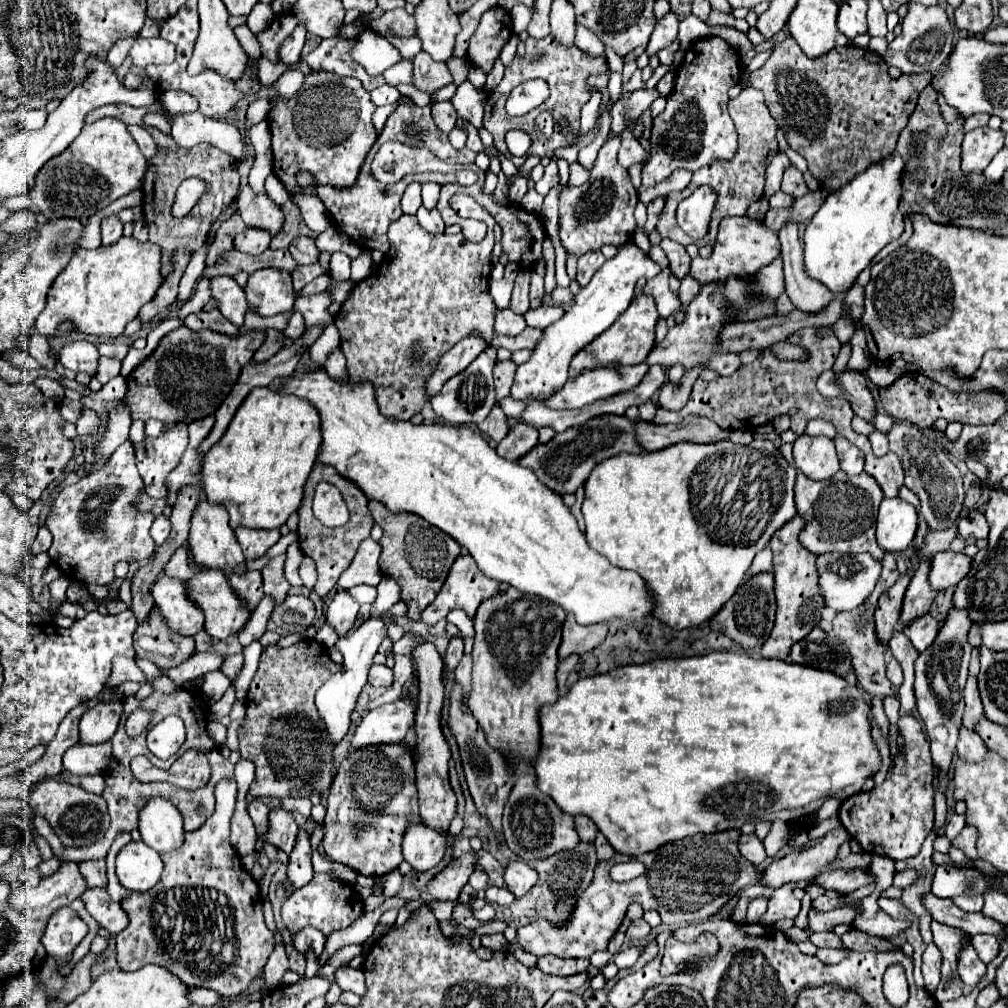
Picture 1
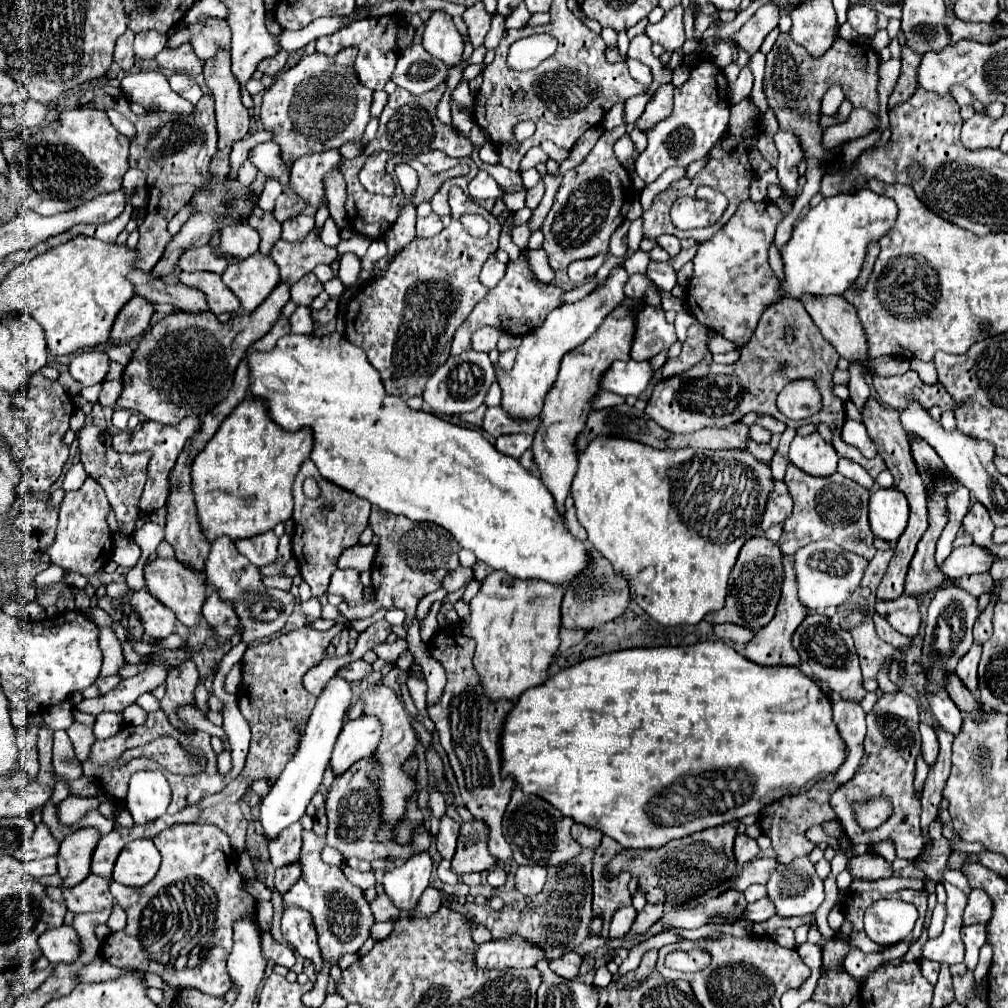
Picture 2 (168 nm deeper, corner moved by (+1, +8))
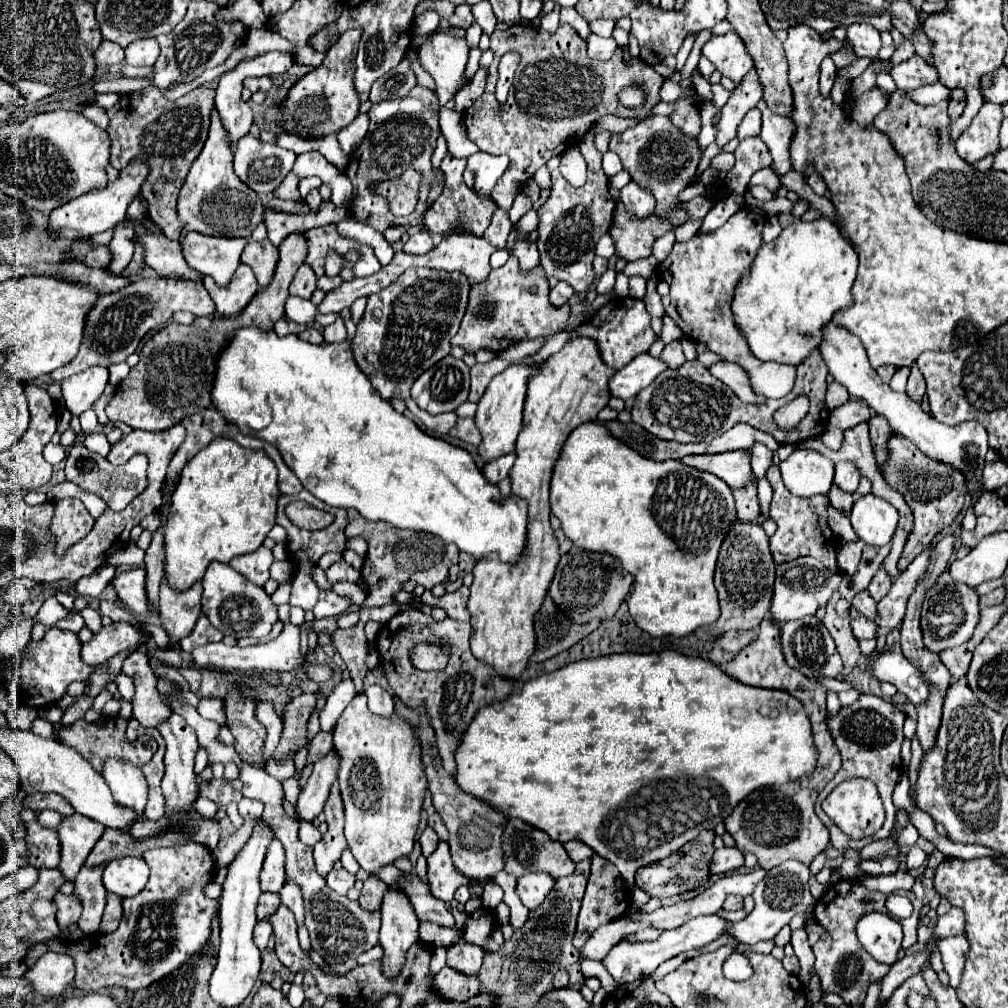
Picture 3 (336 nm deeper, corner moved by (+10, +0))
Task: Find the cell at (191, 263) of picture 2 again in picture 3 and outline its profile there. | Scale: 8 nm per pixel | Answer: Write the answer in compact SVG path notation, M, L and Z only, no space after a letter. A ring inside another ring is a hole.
M164 234L158 236L140 236L136 238L146 248L146 264L154 268L160 276L180 276L186 280L202 280L204 276L198 270L190 270L182 258L182 246L178 240L170 240Z

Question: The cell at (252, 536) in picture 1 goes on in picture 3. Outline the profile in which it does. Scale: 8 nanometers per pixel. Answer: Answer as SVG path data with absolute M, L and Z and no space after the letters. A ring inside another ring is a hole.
M260 546L258 550L250 552L250 554L242 554L230 560L230 566L240 572L242 576L246 576L250 582L264 586L264 582L270 578L270 564L274 562L272 550Z

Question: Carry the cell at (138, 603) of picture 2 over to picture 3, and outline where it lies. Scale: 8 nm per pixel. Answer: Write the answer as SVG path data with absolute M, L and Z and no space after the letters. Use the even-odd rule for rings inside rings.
M114 622L92 636L88 644L82 644L82 660L90 666L110 660L124 650L142 650L150 640L150 632L138 630L130 622Z

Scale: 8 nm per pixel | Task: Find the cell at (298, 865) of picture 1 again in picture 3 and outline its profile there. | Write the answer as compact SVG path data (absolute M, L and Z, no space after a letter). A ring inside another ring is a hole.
M262 892L260 902L258 902L258 908L256 908L258 920L266 920L270 914L274 914L278 910L278 906L280 906L278 894L266 894L266 892Z

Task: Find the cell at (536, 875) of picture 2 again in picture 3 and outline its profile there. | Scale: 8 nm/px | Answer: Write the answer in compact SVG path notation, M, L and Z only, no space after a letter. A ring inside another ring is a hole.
M544 872L538 874L526 874L522 878L518 878L516 884L516 894L522 900L522 904L530 910L534 910L536 906L542 904L542 900L546 898L546 894L552 890L554 886L554 878L550 878Z

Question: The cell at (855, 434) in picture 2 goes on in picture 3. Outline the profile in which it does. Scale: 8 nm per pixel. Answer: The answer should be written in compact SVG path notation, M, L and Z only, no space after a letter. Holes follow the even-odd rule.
M850 460L836 462L836 464L834 464L834 470L836 470L834 480L838 482L838 486L840 486L842 490L846 490L846 492L854 492L854 490L858 488L862 474L860 474L860 470L856 468L854 462L850 462Z

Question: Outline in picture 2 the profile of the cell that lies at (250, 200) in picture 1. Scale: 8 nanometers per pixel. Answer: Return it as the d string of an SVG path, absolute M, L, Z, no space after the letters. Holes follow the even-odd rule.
M255 208L249 224L259 232L261 236L261 244L259 244L259 252L269 256L271 248L275 246L275 242L281 238L281 224L275 220L275 216L271 212L265 212L261 208Z

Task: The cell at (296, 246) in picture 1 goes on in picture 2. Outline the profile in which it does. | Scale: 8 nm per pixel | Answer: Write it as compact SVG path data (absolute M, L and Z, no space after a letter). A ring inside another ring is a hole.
M295 216L289 218L287 222L283 222L283 240L287 242L299 242L301 238L305 238L305 234L309 234L309 230L315 226L315 218L311 216Z

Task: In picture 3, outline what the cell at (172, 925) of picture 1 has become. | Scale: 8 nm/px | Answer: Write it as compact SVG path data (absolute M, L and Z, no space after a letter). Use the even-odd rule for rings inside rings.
M198 842L170 846L170 848L152 848L142 854L146 864L150 866L150 880L146 888L132 898L122 900L124 916L116 932L112 934L88 934L84 940L66 944L66 942L50 942L50 950L54 952L72 952L76 960L76 988L84 992L98 992L108 986L122 986L128 990L144 990L154 982L166 978L180 966L184 966L192 956L198 956L212 942L212 922L214 914L220 910L220 898L208 898L204 894L204 886L214 880L216 862L210 850L198 846Z

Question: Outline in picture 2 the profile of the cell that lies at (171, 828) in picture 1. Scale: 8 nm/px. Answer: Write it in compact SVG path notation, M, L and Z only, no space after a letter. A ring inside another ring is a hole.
M139 770L129 778L125 796L127 808L135 824L147 824L167 812L171 802L171 788L161 770Z

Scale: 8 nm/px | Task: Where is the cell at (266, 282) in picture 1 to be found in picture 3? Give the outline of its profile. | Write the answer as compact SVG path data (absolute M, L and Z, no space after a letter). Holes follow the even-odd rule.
M246 264L238 266L238 270L234 272L234 276L226 288L220 288L214 282L214 278L204 278L202 282L204 282L204 288L208 290L208 294L212 296L214 304L216 304L216 312L220 316L240 314L246 308L246 304L254 298L254 294L258 292L258 280L254 278L254 272Z

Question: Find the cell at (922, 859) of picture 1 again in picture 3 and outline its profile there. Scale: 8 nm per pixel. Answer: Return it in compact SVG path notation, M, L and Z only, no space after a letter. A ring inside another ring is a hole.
M930 688L928 700L918 706L918 740L922 750L934 748L934 738L938 734L938 726L942 720L942 694L936 688Z

